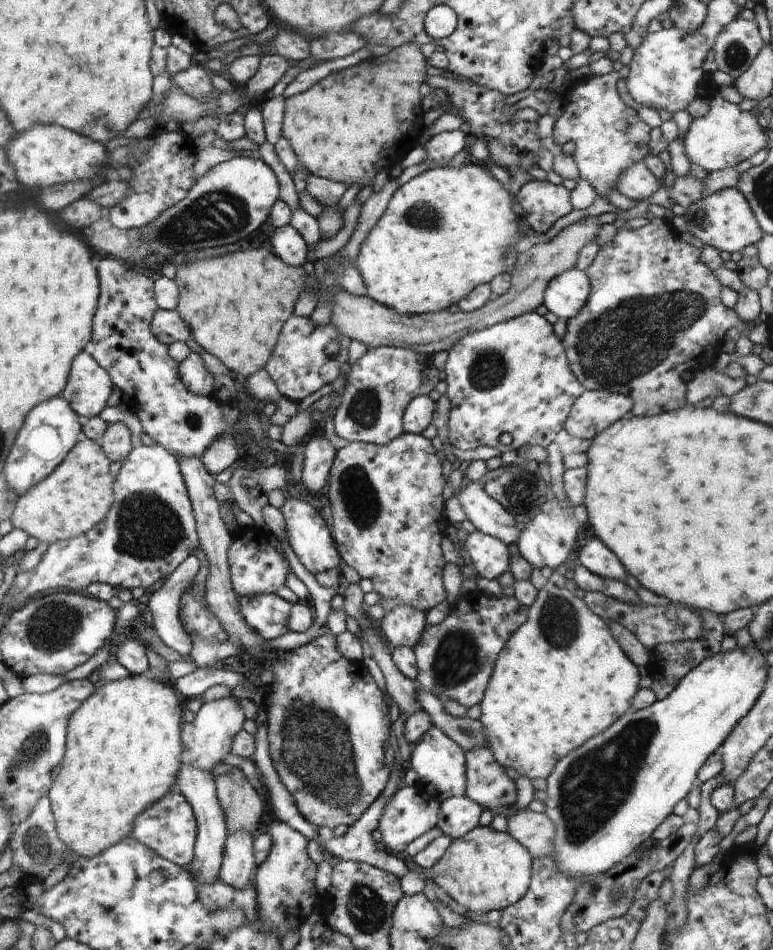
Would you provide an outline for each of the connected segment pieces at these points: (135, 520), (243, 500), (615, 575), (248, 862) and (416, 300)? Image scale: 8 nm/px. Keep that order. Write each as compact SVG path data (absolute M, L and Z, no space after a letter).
M162 445L134 446L122 461L115 483L115 502L106 520L84 535L48 545L44 558L33 571L17 569L14 573L14 585L8 590L15 596L11 610L22 606L35 592L46 592L50 588L66 588L78 592L85 591L91 582L106 582L117 589L133 589L136 586L145 589L150 586L154 588L166 576L172 575L185 562L185 558L199 546L194 511L178 461L174 454Z
M243 464L235 465L235 471L227 482L233 494L232 504L247 512L252 520L261 522L263 507L268 503L268 494L272 490L284 490L291 480L284 466L277 464L257 469L245 469Z
M598 538L588 541L580 552L582 566L607 579L625 582L628 574L621 560Z
M246 831L229 834L223 848L219 878L228 886L242 890L249 885L253 870L257 867L251 834Z
M464 163L458 168L446 165L445 167L436 167L435 169L423 171L394 191L392 198L389 200L386 212L382 215L378 224L371 229L366 240L361 244L354 266L360 271L366 283L366 296L388 308L393 308L396 312L403 315L435 313L436 311L443 311L450 308L452 304L456 304L459 300L468 296L478 285L489 284L495 276L504 273L511 274L515 267L518 251L522 245L522 241L518 236L519 222L516 220L520 213L510 192L506 190L506 186L500 183L488 169L486 170L479 164Z

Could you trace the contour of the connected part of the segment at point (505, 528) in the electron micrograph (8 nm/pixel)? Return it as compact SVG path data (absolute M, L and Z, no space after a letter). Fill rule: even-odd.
M479 481L468 482L455 495L468 520L478 531L496 537L507 545L517 544L521 532L516 529L515 518L486 494Z

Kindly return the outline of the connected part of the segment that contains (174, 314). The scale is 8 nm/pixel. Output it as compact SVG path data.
M158 310L153 316L150 330L167 347L176 341L185 343L191 337L188 325L177 310Z

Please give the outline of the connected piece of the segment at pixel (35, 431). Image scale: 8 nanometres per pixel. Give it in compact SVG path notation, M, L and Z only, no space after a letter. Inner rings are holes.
M54 397L37 405L38 408L34 407L34 412L30 412L30 420L25 420L26 428L21 428L22 436L17 436L18 444L13 444L14 452L9 452L10 464L6 464L6 476L3 476L3 484L18 497L26 495L53 474L78 444L82 432L80 418L62 397Z

